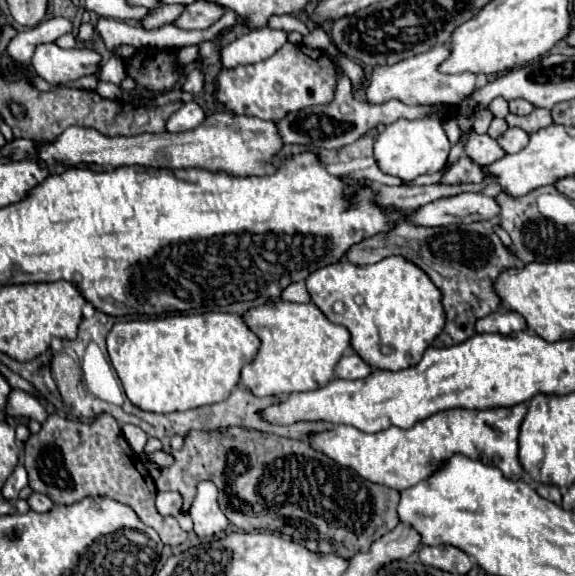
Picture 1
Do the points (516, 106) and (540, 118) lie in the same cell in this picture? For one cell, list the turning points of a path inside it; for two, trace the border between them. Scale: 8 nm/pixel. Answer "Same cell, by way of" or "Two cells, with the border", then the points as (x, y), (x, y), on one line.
Two cells, with the border (509, 113), (520, 116), (527, 116), (528, 114), (531, 114), (535, 110), (535, 108)

